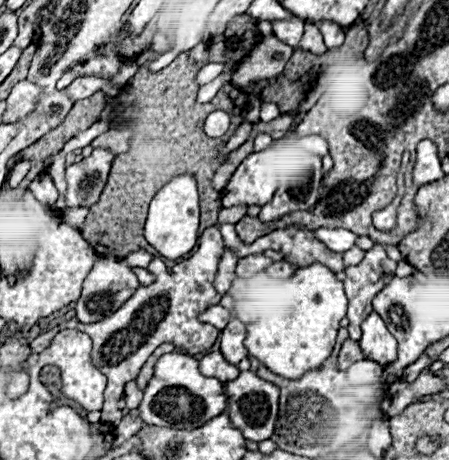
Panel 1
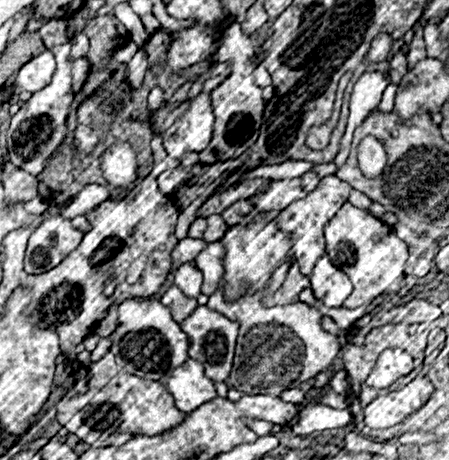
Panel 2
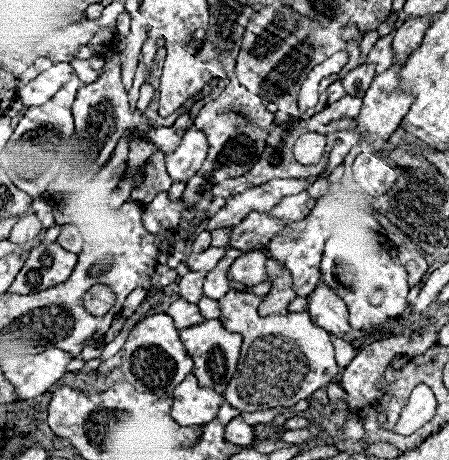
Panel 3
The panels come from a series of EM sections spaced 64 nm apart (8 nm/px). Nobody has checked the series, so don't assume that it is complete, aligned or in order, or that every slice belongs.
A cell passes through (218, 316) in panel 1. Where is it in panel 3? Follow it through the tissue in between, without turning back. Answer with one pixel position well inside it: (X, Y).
(210, 259)

